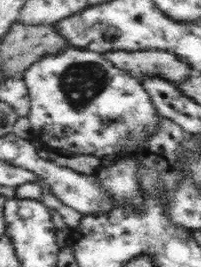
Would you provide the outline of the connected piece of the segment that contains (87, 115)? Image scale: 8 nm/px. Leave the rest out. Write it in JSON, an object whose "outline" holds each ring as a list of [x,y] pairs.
{"outline":[[[71,47],[63,53],[42,57],[21,75],[27,87],[31,105],[26,115],[32,126],[32,134],[47,147],[62,149],[74,155],[92,155],[100,159],[112,158],[134,151],[153,138],[163,121],[150,98],[149,91],[134,75],[116,68],[97,52]]]}

